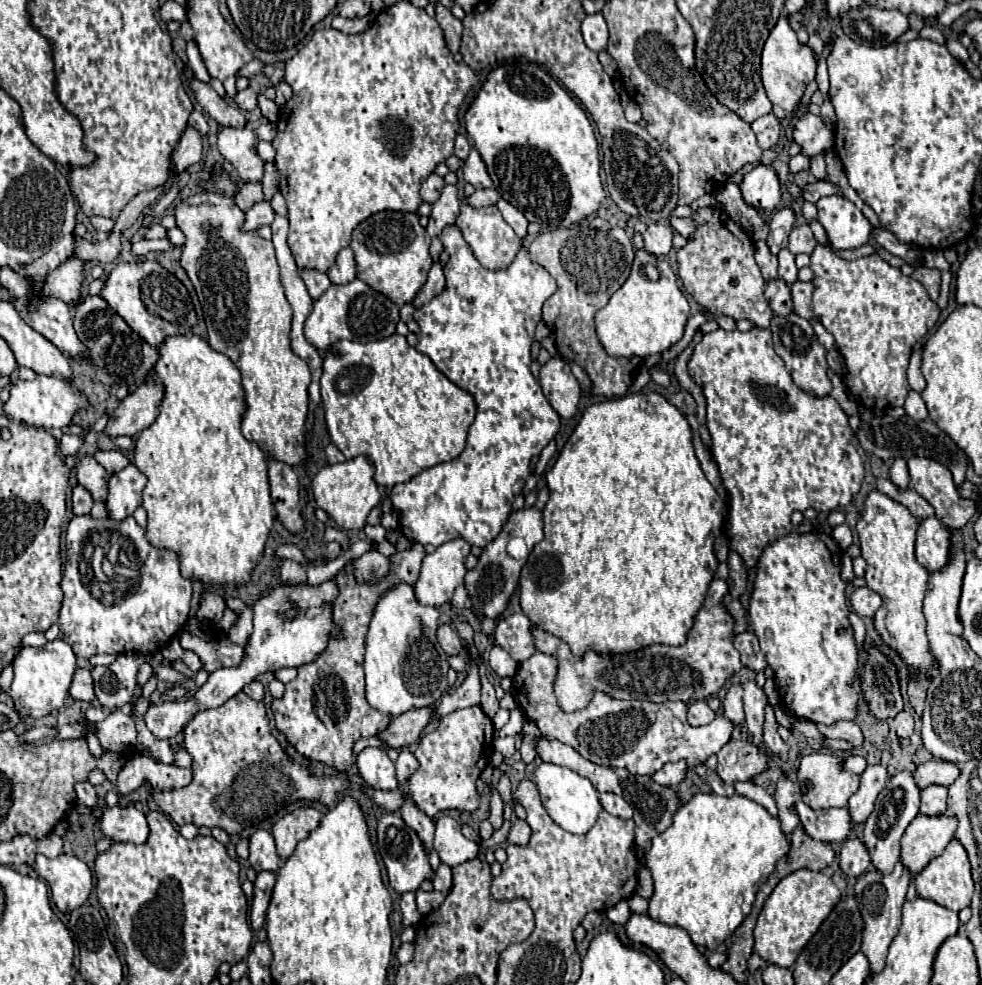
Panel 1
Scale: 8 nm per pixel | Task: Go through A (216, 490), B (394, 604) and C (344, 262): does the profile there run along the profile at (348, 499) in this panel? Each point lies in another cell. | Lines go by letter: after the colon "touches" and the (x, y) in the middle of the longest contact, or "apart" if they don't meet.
A: apart
B: apart
C: apart

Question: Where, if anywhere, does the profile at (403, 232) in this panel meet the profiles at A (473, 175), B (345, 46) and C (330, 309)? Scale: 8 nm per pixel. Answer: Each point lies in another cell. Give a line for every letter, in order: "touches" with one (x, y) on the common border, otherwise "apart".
A: apart
B: touches (378, 212)
C: touches (378, 291)

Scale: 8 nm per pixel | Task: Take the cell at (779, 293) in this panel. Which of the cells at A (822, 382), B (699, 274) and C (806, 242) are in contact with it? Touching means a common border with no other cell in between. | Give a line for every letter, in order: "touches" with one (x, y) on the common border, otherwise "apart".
A: touches (783, 315)
B: touches (766, 299)
C: apart

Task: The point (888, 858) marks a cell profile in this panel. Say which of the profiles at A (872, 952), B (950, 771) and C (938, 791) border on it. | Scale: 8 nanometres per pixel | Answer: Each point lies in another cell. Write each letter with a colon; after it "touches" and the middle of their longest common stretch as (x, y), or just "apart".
A: touches (887, 872)
B: touches (915, 782)
C: touches (919, 801)

